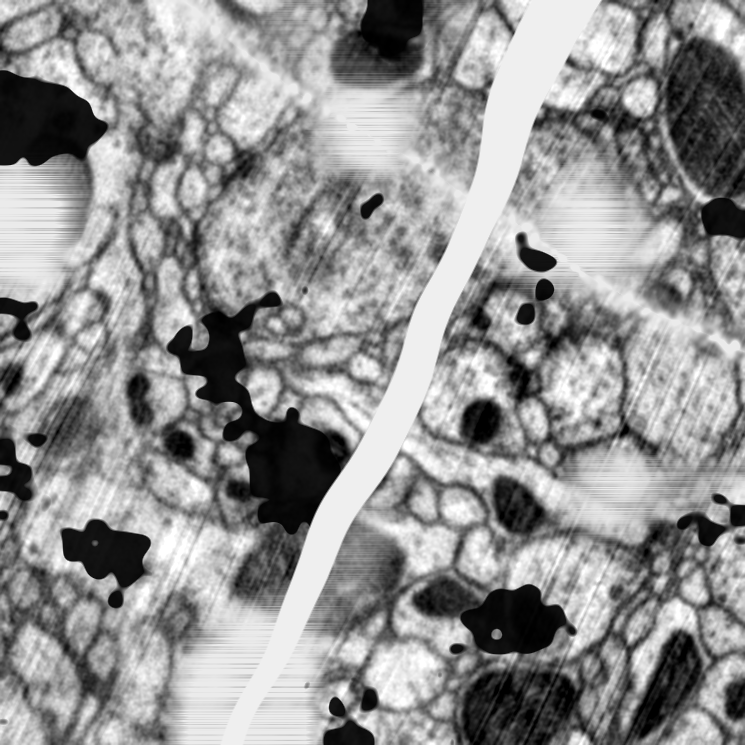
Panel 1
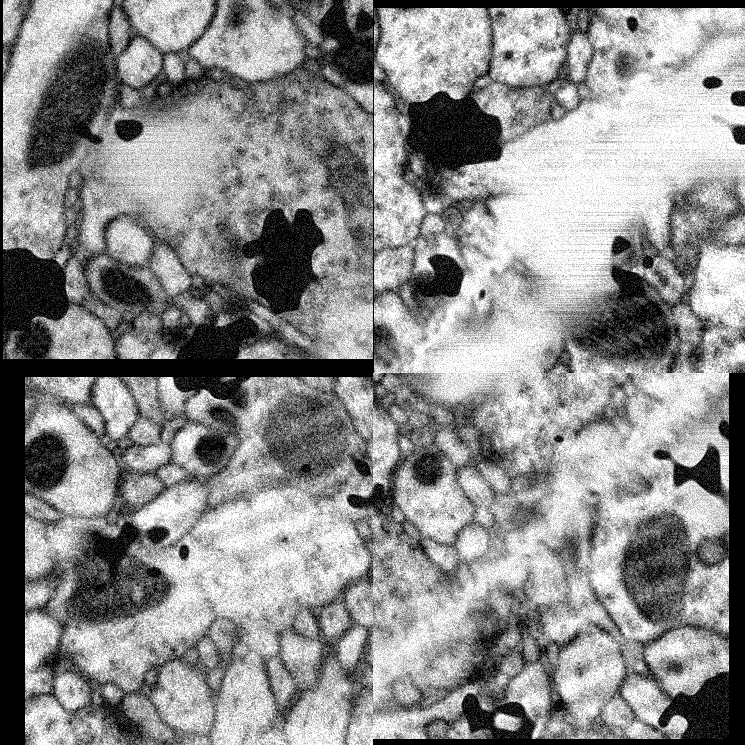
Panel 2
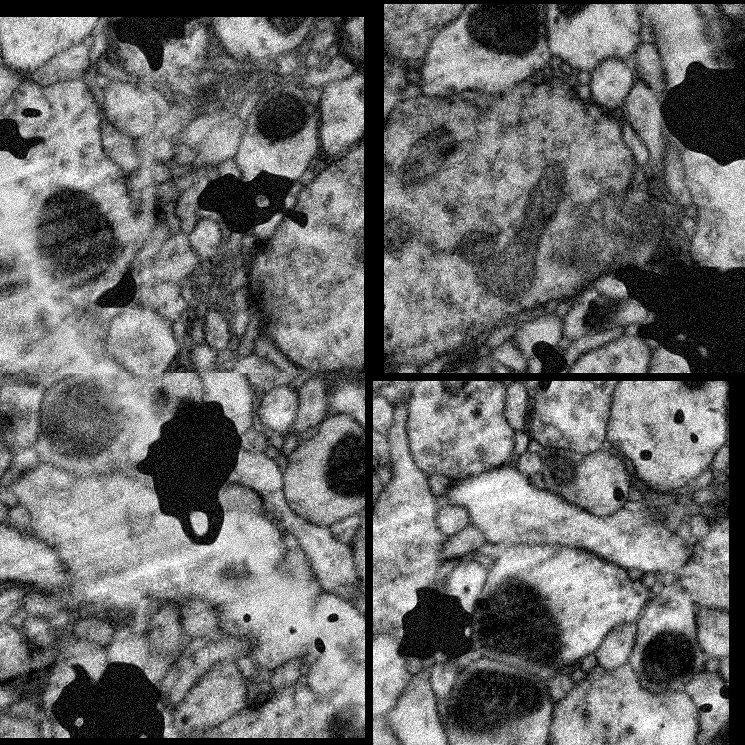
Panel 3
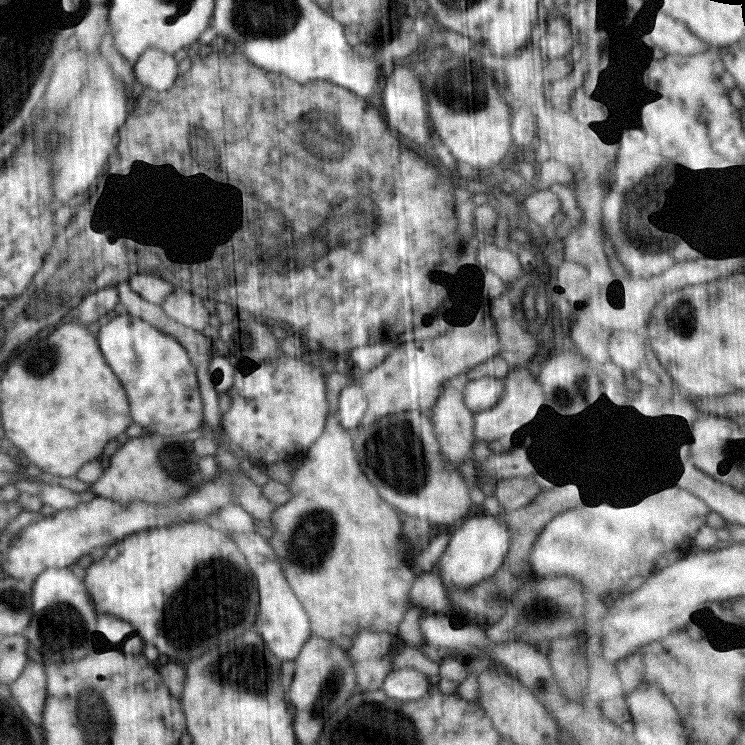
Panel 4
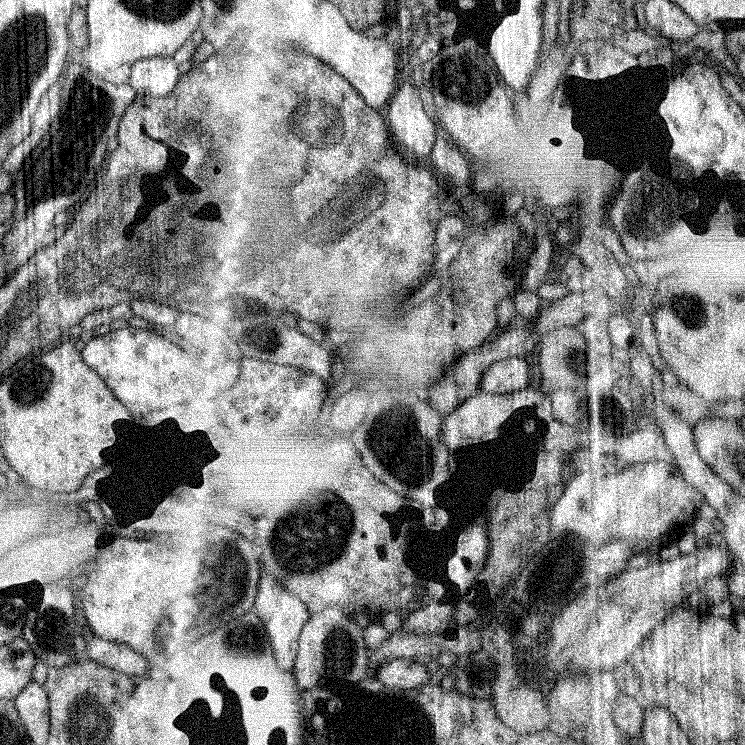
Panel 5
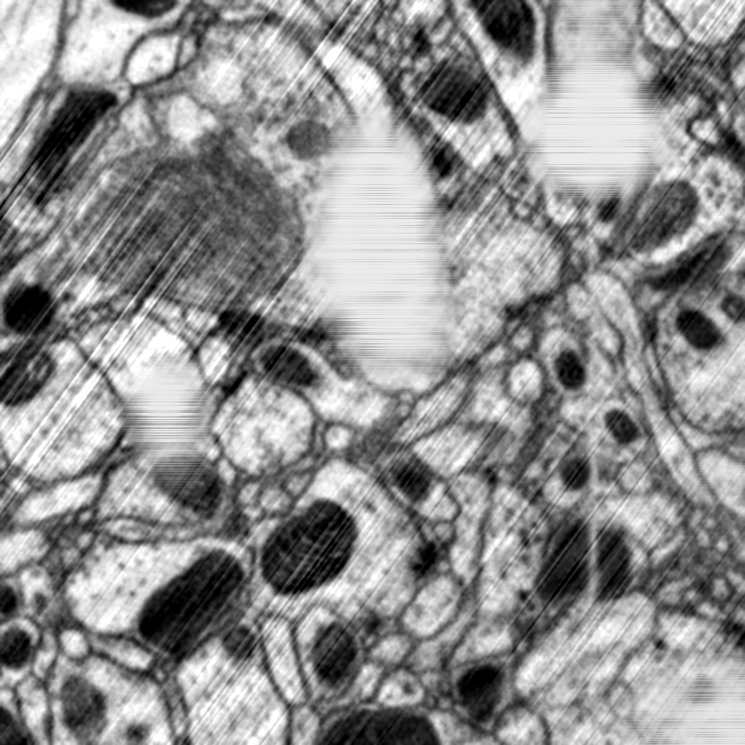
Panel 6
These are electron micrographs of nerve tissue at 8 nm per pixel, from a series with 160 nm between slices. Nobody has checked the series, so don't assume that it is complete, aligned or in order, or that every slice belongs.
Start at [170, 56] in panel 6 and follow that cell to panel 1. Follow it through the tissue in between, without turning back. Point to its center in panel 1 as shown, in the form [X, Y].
[640, 97]

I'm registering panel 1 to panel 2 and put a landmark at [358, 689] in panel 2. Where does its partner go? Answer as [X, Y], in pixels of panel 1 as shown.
[21, 681]

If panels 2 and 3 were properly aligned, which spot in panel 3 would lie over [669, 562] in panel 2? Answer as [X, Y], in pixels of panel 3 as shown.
[63, 231]

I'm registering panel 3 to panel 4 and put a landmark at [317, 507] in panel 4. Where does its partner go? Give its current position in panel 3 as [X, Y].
[416, 524]

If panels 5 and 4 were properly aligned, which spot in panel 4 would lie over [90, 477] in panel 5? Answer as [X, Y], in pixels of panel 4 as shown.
[91, 464]

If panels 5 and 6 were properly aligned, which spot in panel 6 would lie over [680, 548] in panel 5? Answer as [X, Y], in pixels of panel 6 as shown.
[679, 561]

